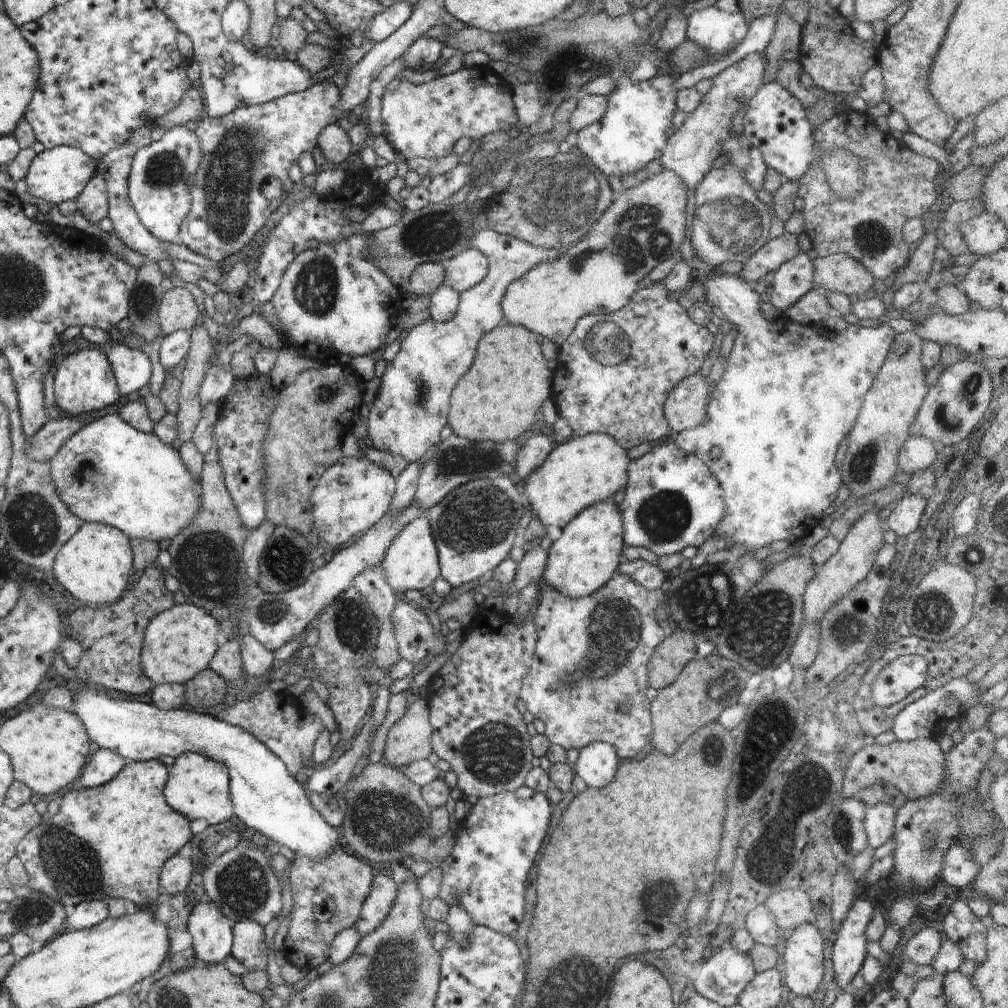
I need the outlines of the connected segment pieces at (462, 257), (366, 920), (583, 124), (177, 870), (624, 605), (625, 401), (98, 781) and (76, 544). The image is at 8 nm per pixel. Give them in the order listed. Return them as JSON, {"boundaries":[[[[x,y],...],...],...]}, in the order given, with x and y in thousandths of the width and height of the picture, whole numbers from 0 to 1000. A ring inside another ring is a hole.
{"boundaries":[[[[467,245],[447,255],[440,266],[441,282],[456,292],[482,275],[485,261],[478,250]]],[[[375,867],[371,869],[368,885],[358,902],[356,913],[351,919],[357,930],[368,927],[385,910],[392,897],[395,879],[387,869]]],[[[577,93],[573,105],[565,115],[565,128],[570,132],[582,127],[585,123],[594,121],[601,113],[604,97],[596,94]]],[[[178,848],[171,849],[161,861],[158,868],[158,877],[162,888],[169,889],[183,886],[188,881],[191,867],[188,852],[183,852]]],[[[611,567],[609,572],[597,581],[591,588],[586,591],[573,594],[563,593],[553,587],[546,581],[539,581],[534,593],[533,605],[529,612],[531,623],[533,624],[533,639],[531,642],[530,654],[528,655],[524,668],[520,671],[515,692],[522,697],[522,702],[530,713],[537,714],[542,721],[540,724],[541,732],[550,739],[556,740],[560,745],[565,743],[576,745],[583,738],[589,736],[599,736],[605,738],[612,747],[615,756],[629,753],[630,750],[646,736],[647,720],[646,720],[646,696],[641,692],[641,686],[644,683],[643,676],[643,659],[651,646],[651,643],[660,634],[663,625],[655,622],[651,611],[651,604],[662,597],[662,591],[656,583],[650,585],[642,585],[637,581],[630,579],[623,571]]],[[[658,281],[633,286],[623,302],[612,310],[596,314],[582,312],[575,315],[565,334],[555,343],[554,363],[548,371],[545,395],[552,403],[554,413],[565,422],[568,433],[598,430],[623,446],[635,439],[649,439],[665,431],[658,402],[673,379],[693,371],[706,347],[707,334],[700,324],[694,324],[684,316],[682,308],[666,298],[664,290]]],[[[96,742],[89,757],[85,758],[80,773],[72,782],[91,783],[101,781],[118,769],[123,764],[124,758],[125,755],[117,748]]],[[[82,519],[60,544],[53,559],[54,572],[73,593],[98,601],[117,595],[131,567],[131,546],[127,533],[119,525],[100,519]]]]}

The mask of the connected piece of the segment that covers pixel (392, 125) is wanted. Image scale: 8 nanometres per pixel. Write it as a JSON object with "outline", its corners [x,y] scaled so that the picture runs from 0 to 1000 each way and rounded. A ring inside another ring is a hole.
{"outline":[[[484,65],[459,66],[445,75],[435,74],[432,79],[422,83],[409,83],[405,79],[392,79],[387,77],[383,90],[378,100],[379,119],[381,119],[382,135],[390,146],[401,157],[440,157],[449,153],[450,145],[459,136],[478,138],[493,130],[512,132],[516,128],[516,122],[511,113],[508,92],[504,91],[504,85],[500,81],[496,83],[495,75]]]}

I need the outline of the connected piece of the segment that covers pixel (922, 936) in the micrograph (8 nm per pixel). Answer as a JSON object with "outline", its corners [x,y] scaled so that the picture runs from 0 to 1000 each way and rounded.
{"outline":[[[925,920],[916,922],[910,921],[909,927],[901,933],[895,950],[897,953],[903,952],[911,958],[925,957],[929,951],[929,946],[933,944],[933,938],[938,932],[937,928]]]}

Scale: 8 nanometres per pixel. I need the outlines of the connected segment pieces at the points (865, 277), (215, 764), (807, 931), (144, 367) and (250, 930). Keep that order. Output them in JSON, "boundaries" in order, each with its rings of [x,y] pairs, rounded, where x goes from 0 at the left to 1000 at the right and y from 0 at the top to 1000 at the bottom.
{"boundaries":[[[[829,251],[807,259],[807,285],[816,286],[820,292],[831,290],[839,294],[853,294],[863,288],[867,274],[844,254]]],[[[182,747],[168,762],[169,771],[162,785],[164,796],[174,806],[180,807],[188,814],[201,813],[207,818],[233,814],[231,797],[227,788],[227,765],[217,755],[212,755],[199,747]]],[[[809,917],[792,919],[780,928],[778,976],[788,988],[808,988],[817,967],[817,935]]],[[[113,337],[106,353],[116,373],[117,386],[121,392],[128,392],[149,380],[150,358],[139,346],[129,346]]],[[[240,913],[230,921],[231,938],[229,948],[246,963],[263,963],[265,944],[262,940],[262,925],[254,915]]]]}

